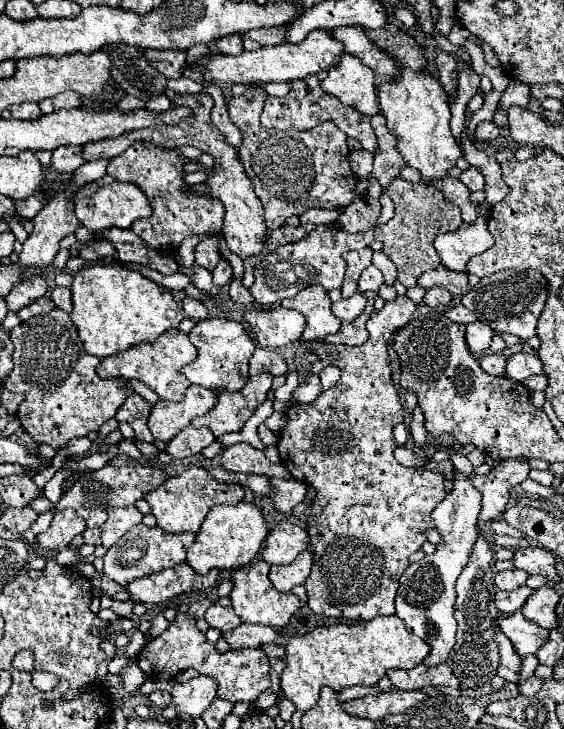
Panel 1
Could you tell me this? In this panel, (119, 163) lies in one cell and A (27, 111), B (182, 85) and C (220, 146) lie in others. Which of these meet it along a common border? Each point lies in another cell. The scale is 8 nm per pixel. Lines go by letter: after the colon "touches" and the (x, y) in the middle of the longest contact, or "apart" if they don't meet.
A: apart
B: apart
C: touches (142, 141)

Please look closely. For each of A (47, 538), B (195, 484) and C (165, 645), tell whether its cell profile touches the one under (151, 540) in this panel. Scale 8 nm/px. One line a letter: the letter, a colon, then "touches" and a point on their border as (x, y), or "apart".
A: apart
B: touches (172, 532)
C: apart

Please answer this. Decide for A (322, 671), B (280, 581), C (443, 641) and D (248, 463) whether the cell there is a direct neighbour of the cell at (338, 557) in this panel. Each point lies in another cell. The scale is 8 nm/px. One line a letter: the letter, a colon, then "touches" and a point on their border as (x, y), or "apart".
A: touches (374, 617)
B: touches (311, 565)
C: touches (397, 587)
D: touches (286, 469)

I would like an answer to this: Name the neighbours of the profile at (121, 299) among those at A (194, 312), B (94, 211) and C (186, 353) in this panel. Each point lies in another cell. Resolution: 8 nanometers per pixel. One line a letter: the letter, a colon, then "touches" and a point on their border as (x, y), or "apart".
A: touches (181, 308)
B: apart
C: touches (138, 343)

